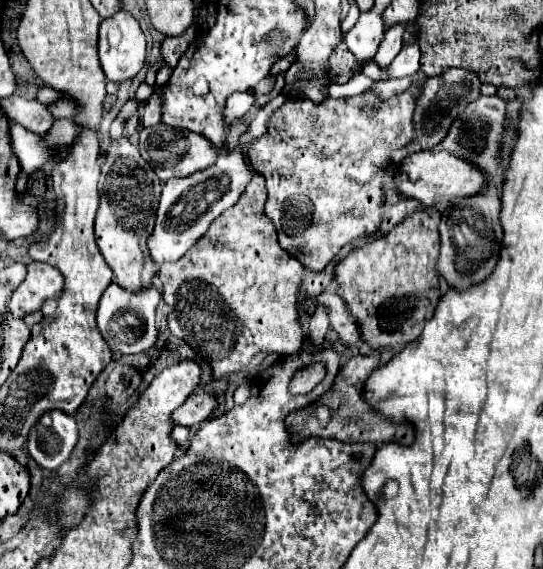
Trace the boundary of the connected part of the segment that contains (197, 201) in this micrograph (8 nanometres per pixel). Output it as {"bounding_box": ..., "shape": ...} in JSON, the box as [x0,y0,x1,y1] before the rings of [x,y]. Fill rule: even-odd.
{"bounding_box":[148,153,252,265],"shape":[[[232,153],[228,159],[222,159],[222,167],[216,169],[202,169],[196,171],[188,177],[174,177],[164,183],[162,187],[162,197],[158,205],[158,215],[156,215],[156,225],[148,241],[148,251],[150,257],[154,259],[156,265],[162,265],[166,261],[178,261],[210,227],[210,223],[226,209],[230,209],[242,191],[246,189],[248,181],[252,179],[252,173],[244,167],[242,157],[234,161],[232,165]],[[224,167],[228,167],[224,171]],[[208,173],[214,177],[214,185],[208,185]]]}

